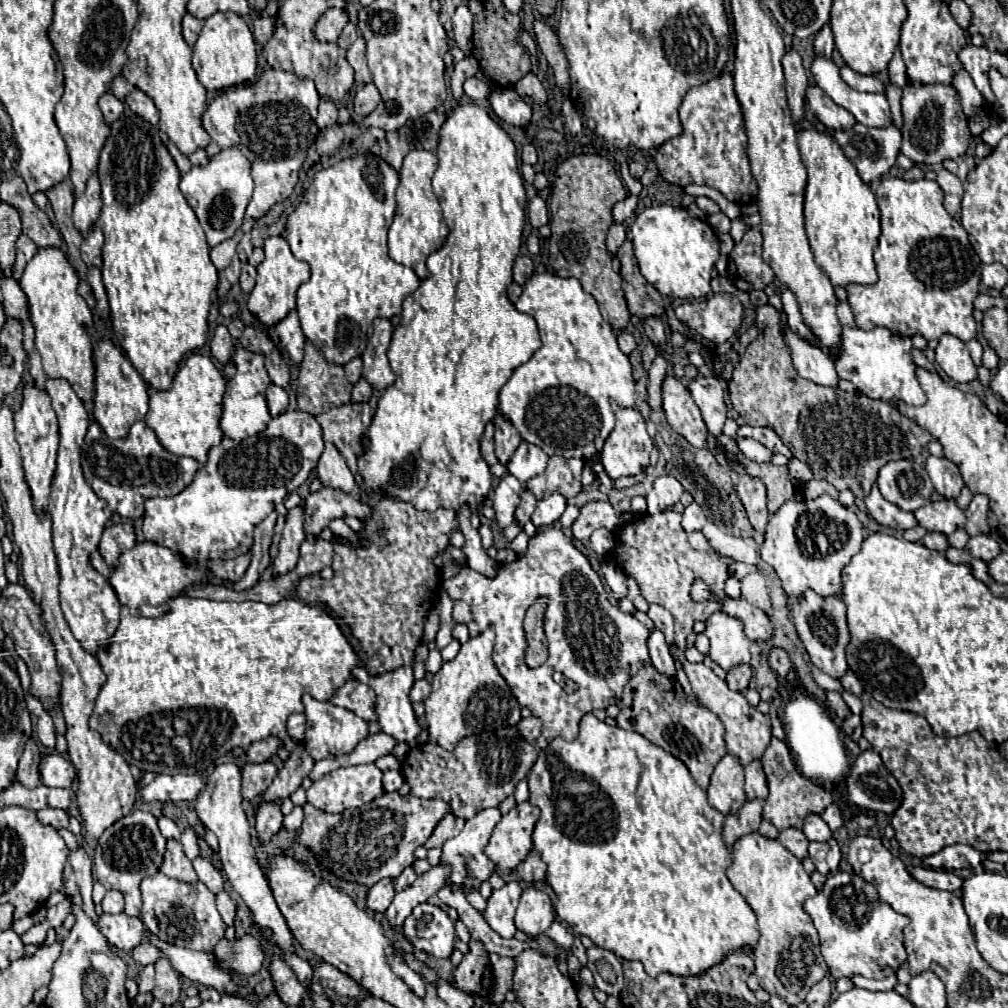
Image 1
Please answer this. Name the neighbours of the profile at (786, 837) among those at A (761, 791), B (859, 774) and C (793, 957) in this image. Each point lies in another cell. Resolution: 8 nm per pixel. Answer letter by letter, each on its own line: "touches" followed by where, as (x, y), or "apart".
A: apart
B: apart
C: touches (788, 850)

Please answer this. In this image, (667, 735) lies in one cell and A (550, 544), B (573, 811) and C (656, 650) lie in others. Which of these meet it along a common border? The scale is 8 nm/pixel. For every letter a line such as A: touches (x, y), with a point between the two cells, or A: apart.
A: touches (631, 677)
B: touches (665, 751)
C: touches (660, 671)

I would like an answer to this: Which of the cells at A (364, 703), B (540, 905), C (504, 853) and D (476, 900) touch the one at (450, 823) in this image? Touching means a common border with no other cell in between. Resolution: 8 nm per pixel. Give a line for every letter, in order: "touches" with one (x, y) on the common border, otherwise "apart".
A: apart
B: apart
C: apart
D: apart

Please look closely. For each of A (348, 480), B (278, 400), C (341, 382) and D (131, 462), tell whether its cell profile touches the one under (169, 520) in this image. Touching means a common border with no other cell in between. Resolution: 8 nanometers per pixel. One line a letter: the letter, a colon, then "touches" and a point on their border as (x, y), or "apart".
A: touches (319, 456)
B: touches (280, 413)
C: touches (305, 411)
D: touches (167, 496)

